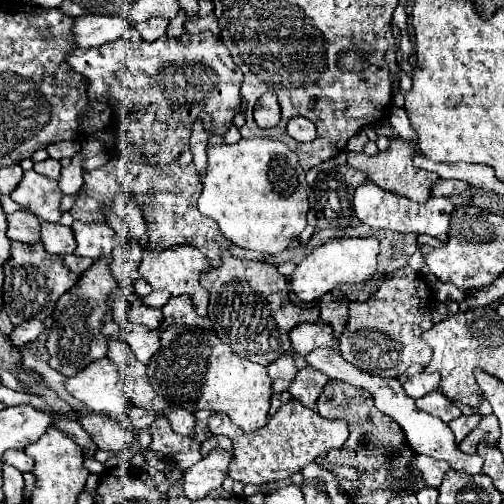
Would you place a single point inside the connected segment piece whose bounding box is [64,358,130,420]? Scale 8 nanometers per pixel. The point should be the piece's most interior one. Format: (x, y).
(97, 385)

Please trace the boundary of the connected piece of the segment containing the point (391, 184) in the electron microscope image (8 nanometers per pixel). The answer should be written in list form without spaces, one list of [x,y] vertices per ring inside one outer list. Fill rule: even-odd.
[[[396,138],[392,140],[392,146],[390,150],[386,152],[380,152],[378,156],[366,156],[364,153],[347,152],[348,166],[356,168],[356,170],[362,170],[370,182],[374,182],[376,186],[388,190],[388,192],[394,192],[398,196],[406,196],[418,204],[426,202],[430,198],[430,188],[432,184],[438,180],[438,176],[434,172],[424,172],[424,170],[416,170],[412,166],[412,158],[420,154],[418,150],[414,150],[414,146],[402,138]]]

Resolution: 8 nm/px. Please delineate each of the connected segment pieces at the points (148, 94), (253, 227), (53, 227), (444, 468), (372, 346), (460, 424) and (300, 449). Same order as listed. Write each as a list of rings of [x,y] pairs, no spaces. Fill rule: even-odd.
[[[128,21],[128,32],[118,36],[118,40],[98,46],[98,48],[74,48],[66,62],[80,74],[88,78],[88,104],[90,114],[84,116],[80,132],[86,136],[94,136],[102,140],[108,152],[108,162],[102,168],[94,170],[83,169],[84,184],[82,190],[76,196],[76,204],[72,206],[70,214],[74,220],[80,222],[106,222],[106,216],[102,212],[102,206],[110,206],[114,214],[122,218],[128,225],[129,237],[136,239],[140,245],[148,244],[142,237],[147,232],[146,221],[142,211],[138,208],[134,197],[122,184],[120,178],[122,168],[126,164],[146,162],[146,164],[170,164],[174,162],[184,150],[188,150],[188,130],[192,128],[194,120],[202,120],[206,134],[226,134],[232,126],[232,118],[240,106],[240,84],[242,84],[242,70],[234,64],[228,48],[220,38],[216,38],[212,32],[204,34],[182,34],[178,38],[158,38],[156,42],[148,44],[142,40],[138,30]]]
[[[242,138],[232,146],[208,148],[208,168],[198,208],[204,216],[216,220],[224,238],[232,244],[262,254],[278,254],[298,240],[306,228],[308,190],[304,170],[286,144],[270,138]]]
[[[42,224],[40,242],[48,254],[72,254],[76,248],[74,232],[62,224]]]
[[[418,454],[416,456],[416,468],[422,472],[422,480],[426,482],[426,486],[438,488],[438,484],[444,478],[444,474],[450,470],[450,464],[438,462],[438,460],[432,460],[430,456]]]
[[[410,266],[398,270],[392,278],[380,284],[380,288],[372,294],[370,300],[352,302],[348,306],[348,320],[346,320],[344,332],[338,338],[338,352],[344,356],[344,360],[348,360],[350,364],[356,364],[358,368],[374,376],[396,376],[398,378],[412,364],[426,366],[430,362],[432,350],[422,340],[422,332],[434,326],[432,314],[430,314],[430,300],[432,300],[432,290],[426,284],[426,278],[422,274],[416,274]]]
[[[472,414],[472,416],[460,416],[460,418],[452,420],[448,426],[450,426],[450,430],[456,436],[456,444],[460,444],[478,426],[478,422],[480,422],[480,416],[476,416],[476,414]]]
[[[290,400],[286,402],[268,422],[268,426],[252,432],[252,436],[248,436],[242,428],[238,428],[236,424],[232,424],[232,420],[224,414],[212,414],[210,420],[208,420],[208,430],[212,434],[224,434],[232,440],[232,446],[234,446],[234,456],[232,456],[232,462],[230,462],[230,478],[232,480],[238,480],[242,484],[264,484],[264,482],[278,482],[278,480],[284,480],[284,478],[290,478],[294,472],[300,472],[306,464],[314,462],[318,456],[326,454],[330,448],[340,448],[346,438],[348,438],[348,428],[344,422],[340,420],[324,420],[322,416],[318,416],[316,412],[312,412],[310,408],[298,404],[298,400]]]

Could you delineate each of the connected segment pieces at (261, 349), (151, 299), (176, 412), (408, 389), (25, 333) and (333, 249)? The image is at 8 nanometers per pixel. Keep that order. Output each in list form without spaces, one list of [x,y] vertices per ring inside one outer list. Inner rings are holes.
[[[222,256],[222,268],[212,268],[202,276],[202,286],[210,294],[208,318],[216,336],[238,356],[268,366],[290,350],[290,330],[304,322],[318,322],[320,308],[300,308],[288,298],[288,280],[270,264]]]
[[[150,292],[148,296],[142,298],[142,302],[146,302],[146,306],[152,306],[152,308],[162,308],[168,302],[168,298],[170,298],[168,292]]]
[[[170,408],[166,412],[166,418],[170,422],[170,428],[176,434],[192,436],[192,432],[194,432],[194,414],[190,414],[190,412],[182,410],[182,408]]]
[[[422,372],[422,374],[410,376],[410,378],[402,384],[402,388],[404,388],[404,392],[406,392],[410,398],[418,400],[418,398],[426,396],[428,392],[436,390],[436,388],[438,388],[438,382],[440,382],[440,376],[438,376],[438,374],[426,374],[426,372]]]
[[[26,320],[20,326],[16,326],[14,334],[8,336],[8,338],[12,340],[12,344],[22,346],[22,344],[28,344],[28,342],[36,340],[44,330],[46,330],[44,322],[40,322],[40,320]]]
[[[330,228],[320,230],[326,230],[326,240],[324,240],[322,244],[327,242],[328,244],[324,244],[324,246],[318,244],[318,248],[296,266],[296,270],[294,270],[292,278],[290,278],[294,292],[296,292],[296,296],[298,296],[302,302],[316,302],[316,300],[320,300],[324,294],[338,290],[342,284],[364,284],[364,282],[372,280],[372,278],[378,274],[378,254],[380,254],[380,250],[378,250],[378,240],[376,240],[376,238],[333,237],[333,230],[330,230]]]

